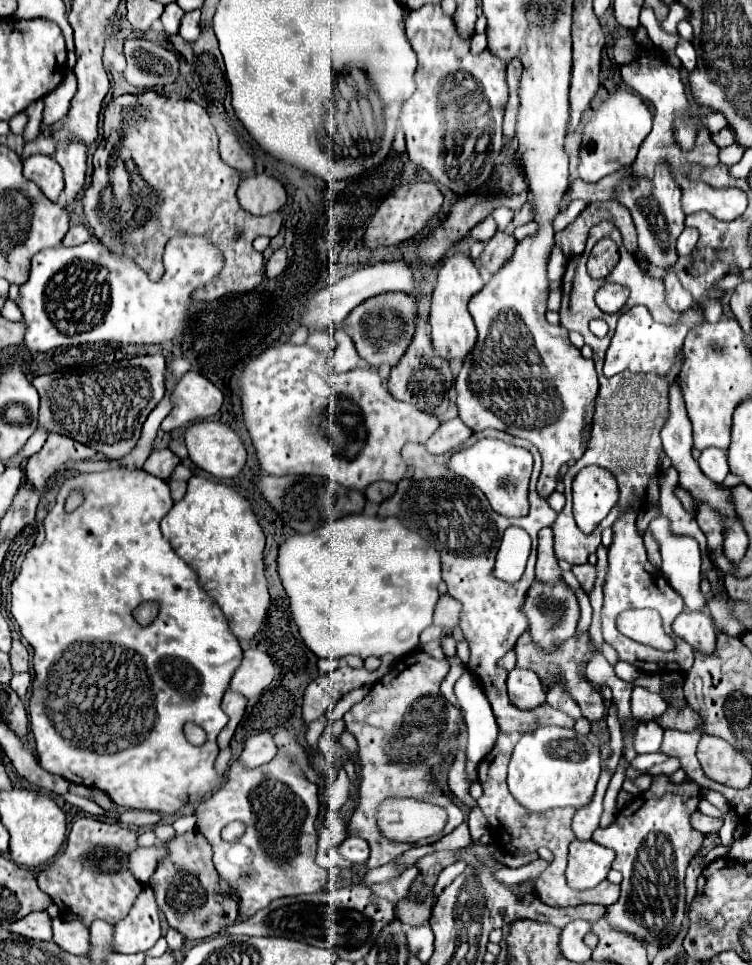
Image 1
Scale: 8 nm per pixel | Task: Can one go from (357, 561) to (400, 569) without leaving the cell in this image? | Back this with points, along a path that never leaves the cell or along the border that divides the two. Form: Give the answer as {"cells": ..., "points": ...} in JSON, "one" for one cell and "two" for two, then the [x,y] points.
{"cells":"one","points":[[379,561]]}

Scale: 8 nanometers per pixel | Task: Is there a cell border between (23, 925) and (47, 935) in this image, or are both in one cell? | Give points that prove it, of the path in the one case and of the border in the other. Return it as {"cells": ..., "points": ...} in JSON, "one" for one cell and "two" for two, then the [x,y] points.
{"cells":"one","points":[[34,934]]}

